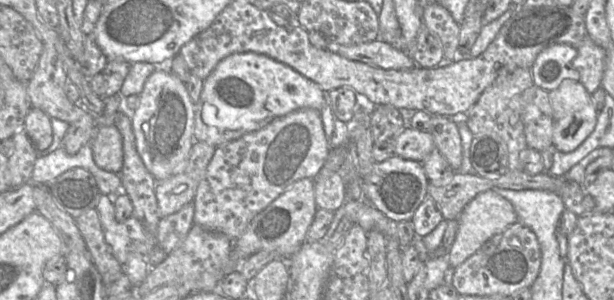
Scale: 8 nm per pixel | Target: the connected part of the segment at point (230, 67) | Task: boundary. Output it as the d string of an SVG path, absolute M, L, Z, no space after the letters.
M255 52L233 53L203 81L200 98L194 103L194 141L220 146L290 112L303 108L320 111L326 102L319 85L290 66Z

